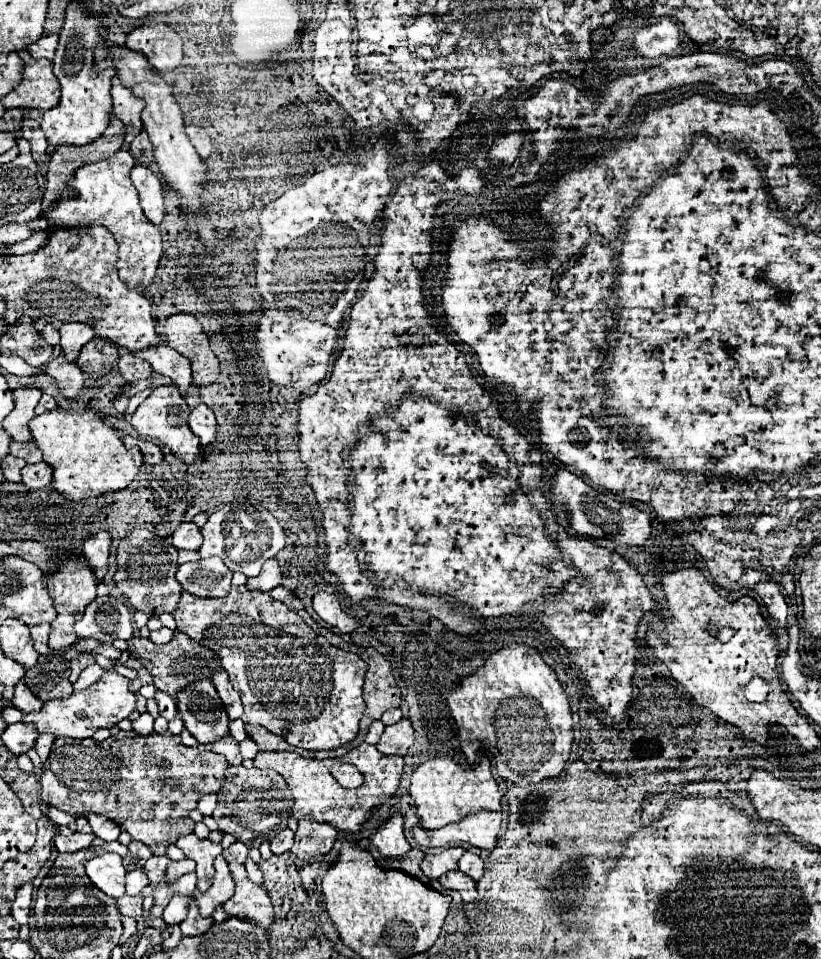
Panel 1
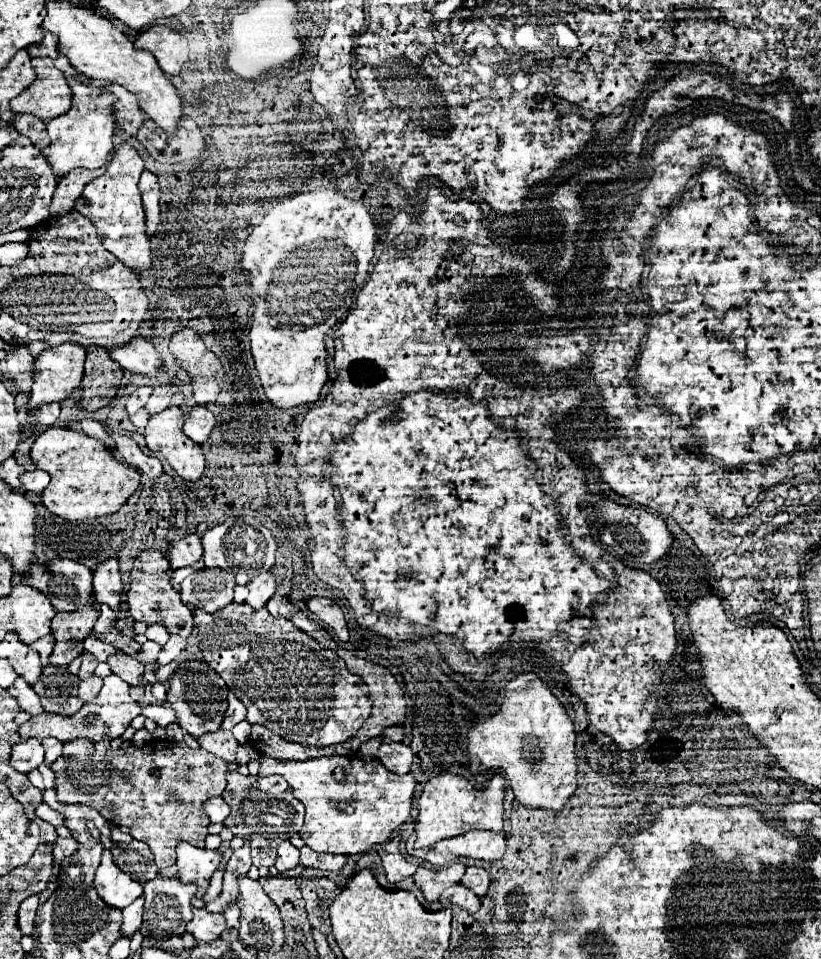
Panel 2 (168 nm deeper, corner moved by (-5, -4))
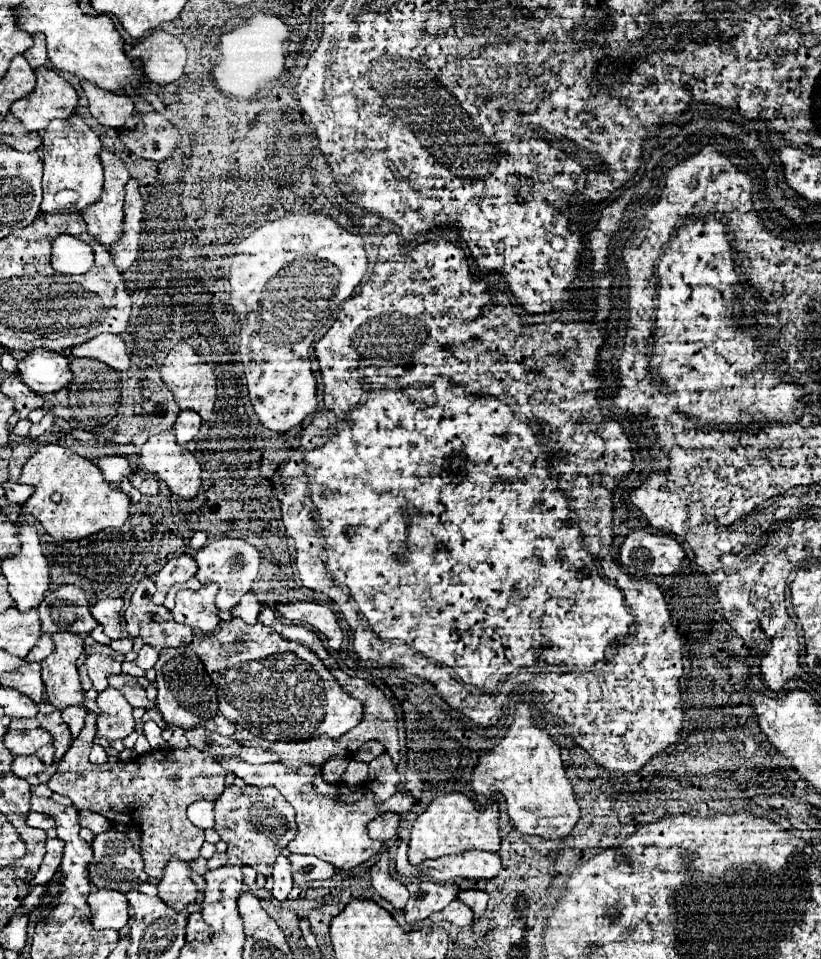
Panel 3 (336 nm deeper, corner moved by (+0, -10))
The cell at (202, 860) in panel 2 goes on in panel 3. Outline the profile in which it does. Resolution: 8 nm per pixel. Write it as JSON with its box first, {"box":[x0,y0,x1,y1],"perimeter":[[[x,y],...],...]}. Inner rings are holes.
{"box":[157,860,197,912],"perimeter":[[[171,860],[167,864],[165,874],[157,888],[159,888],[159,898],[177,912],[181,912],[187,904],[195,902],[197,898],[197,888],[191,880],[189,864],[181,864],[177,860]]]}

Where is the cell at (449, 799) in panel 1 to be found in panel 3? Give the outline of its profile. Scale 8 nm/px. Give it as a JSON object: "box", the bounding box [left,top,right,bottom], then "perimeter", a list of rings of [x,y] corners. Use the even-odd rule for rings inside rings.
{"box":[409,792,501,864],"perimeter":[[[461,792],[445,794],[429,804],[429,808],[419,814],[411,828],[409,842],[409,862],[421,864],[429,858],[441,858],[449,854],[463,854],[467,850],[483,850],[483,852],[499,852],[501,836],[499,836],[499,806],[491,804],[481,810]]]}

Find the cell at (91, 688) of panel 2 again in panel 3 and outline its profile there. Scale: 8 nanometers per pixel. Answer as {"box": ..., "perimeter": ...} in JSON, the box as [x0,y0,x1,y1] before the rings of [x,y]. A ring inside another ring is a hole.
{"box":[61,706,85,738],"perimeter":[[[69,706],[61,712],[63,716],[63,722],[69,726],[71,730],[71,738],[75,738],[81,728],[83,728],[83,720],[85,720],[85,708],[83,706]]]}

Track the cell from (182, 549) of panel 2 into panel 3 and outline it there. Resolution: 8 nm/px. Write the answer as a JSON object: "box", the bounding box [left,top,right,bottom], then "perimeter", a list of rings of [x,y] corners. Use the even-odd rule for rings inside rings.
{"box":[153,554,197,604],"perimeter":[[[181,554],[173,560],[169,560],[155,576],[155,586],[157,586],[157,592],[153,596],[153,602],[155,604],[163,604],[167,592],[175,586],[175,584],[181,584],[181,582],[187,582],[189,578],[193,578],[197,572],[197,564],[191,556],[187,554]]]}

